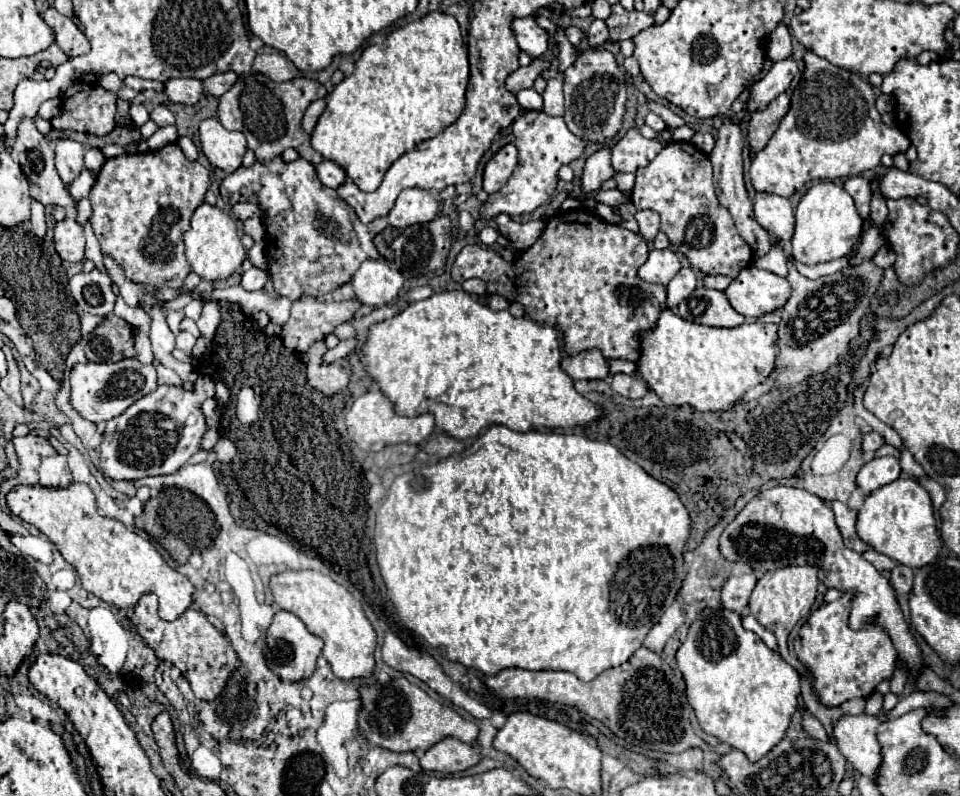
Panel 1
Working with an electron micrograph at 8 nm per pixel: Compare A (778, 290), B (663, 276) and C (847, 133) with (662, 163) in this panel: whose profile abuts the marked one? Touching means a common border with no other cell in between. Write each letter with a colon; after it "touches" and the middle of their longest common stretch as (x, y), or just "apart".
A: touches (740, 270)
B: touches (675, 251)
C: apart

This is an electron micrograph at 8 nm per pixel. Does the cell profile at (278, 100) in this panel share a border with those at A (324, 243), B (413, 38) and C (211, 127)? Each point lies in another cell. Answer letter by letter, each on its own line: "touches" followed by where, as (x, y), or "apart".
A: touches (270, 160)
B: touches (316, 151)
C: touches (233, 130)

